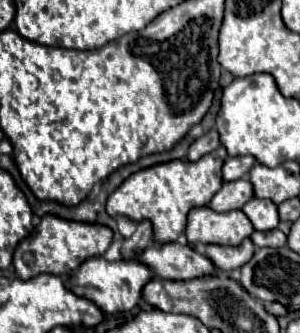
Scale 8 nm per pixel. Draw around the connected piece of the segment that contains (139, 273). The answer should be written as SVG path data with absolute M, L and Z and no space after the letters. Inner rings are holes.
M90 258L80 266L78 274L66 278L66 286L74 290L78 296L96 302L104 312L108 310L108 314L120 314L120 312L124 314L124 312L132 312L140 304L144 284L148 284L152 278L154 278L152 270L136 260L108 262L104 258Z

